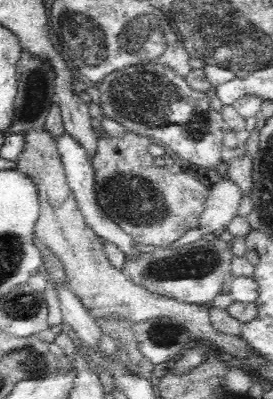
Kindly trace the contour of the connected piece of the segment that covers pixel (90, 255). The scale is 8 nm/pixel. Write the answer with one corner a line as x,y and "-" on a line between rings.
45,127
25,131
25,147
16,161
16,168
33,181
38,190
40,214
35,223
35,235
39,242
50,249
62,262
67,275
67,283
75,295
83,301
93,317
113,317
121,315
129,319
129,323
152,320
158,317
174,318
192,336
195,342
206,342
218,351
236,357
238,361
248,361
249,365
257,365
257,356
249,352
249,343
239,336
231,336
211,325
209,309
204,305
186,304
159,297
133,284
120,270
111,265
99,236
89,227
85,216
81,213
77,199
68,185
66,173
57,149
56,141

